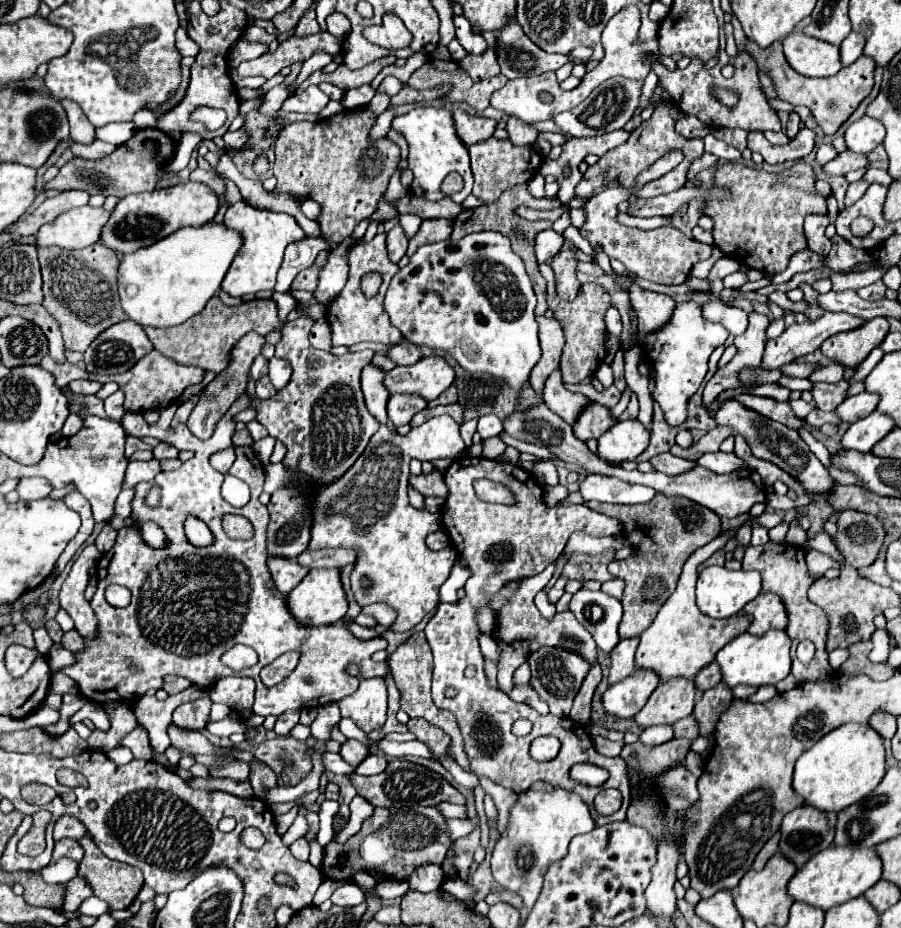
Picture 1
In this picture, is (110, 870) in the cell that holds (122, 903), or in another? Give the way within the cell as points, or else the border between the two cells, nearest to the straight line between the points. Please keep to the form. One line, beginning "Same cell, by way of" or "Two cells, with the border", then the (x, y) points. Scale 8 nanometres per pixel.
Same cell, by way of (118, 903)

